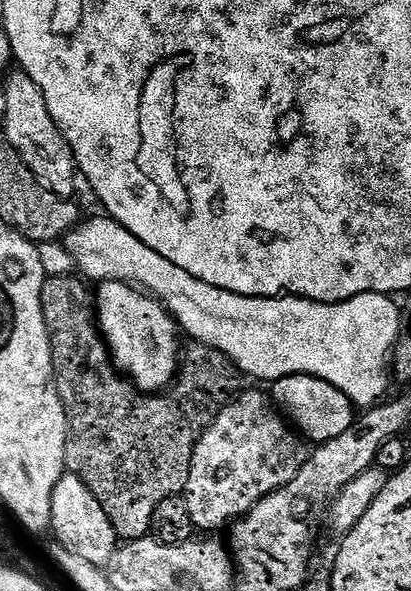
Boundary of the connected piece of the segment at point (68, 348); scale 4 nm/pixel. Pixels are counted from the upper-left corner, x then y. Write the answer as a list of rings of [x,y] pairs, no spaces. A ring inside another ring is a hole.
[[[79,275],[47,277],[42,286],[42,310],[52,347],[52,369],[56,389],[66,410],[68,437],[64,447],[64,463],[73,476],[82,478],[98,498],[106,518],[114,526],[121,541],[145,539],[152,532],[155,508],[163,499],[183,493],[190,478],[190,462],[196,444],[212,425],[216,415],[241,391],[240,367],[223,350],[192,346],[185,351],[174,383],[159,394],[142,392],[125,378],[112,362],[112,354],[98,327],[93,289],[88,289]]]

